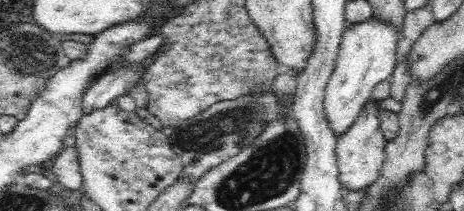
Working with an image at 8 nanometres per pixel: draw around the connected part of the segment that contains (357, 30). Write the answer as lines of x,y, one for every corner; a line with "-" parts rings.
372,16
343,30
335,68
327,83
323,101
325,116
337,138
356,124
363,106
371,101
373,87
391,78
398,62
396,48
399,39
399,32
392,24

